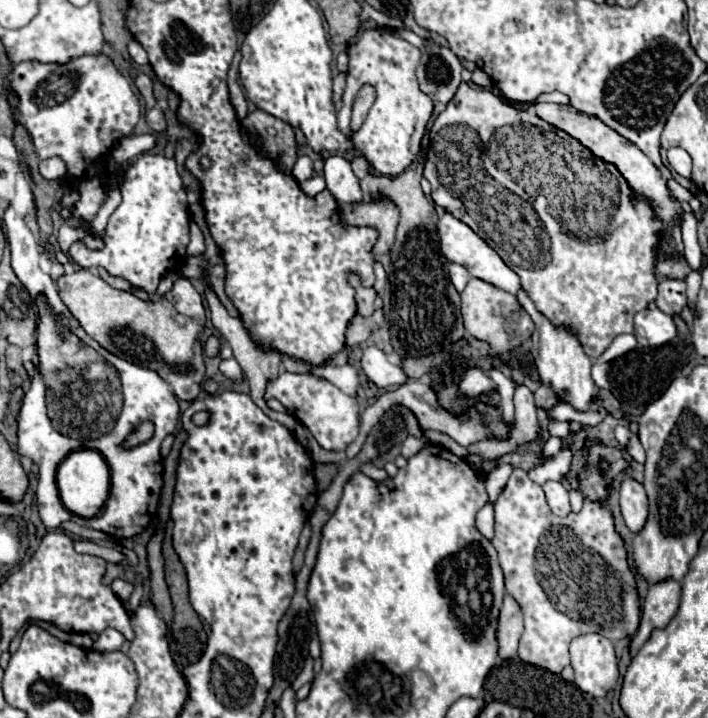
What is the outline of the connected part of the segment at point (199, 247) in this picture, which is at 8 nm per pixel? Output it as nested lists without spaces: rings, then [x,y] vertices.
[[[191,222],[191,242],[189,242],[189,254],[201,254],[205,250],[203,234],[195,222]]]

